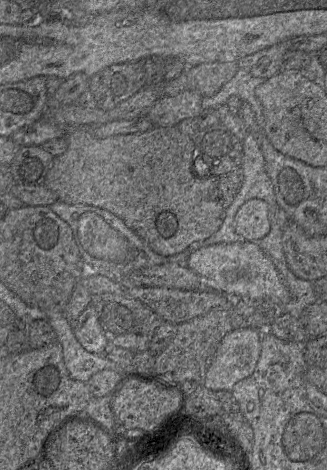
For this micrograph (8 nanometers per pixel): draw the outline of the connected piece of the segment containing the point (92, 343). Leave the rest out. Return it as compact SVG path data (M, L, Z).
M89 305L72 324L74 335L82 347L94 354L102 354L108 344L93 305Z

